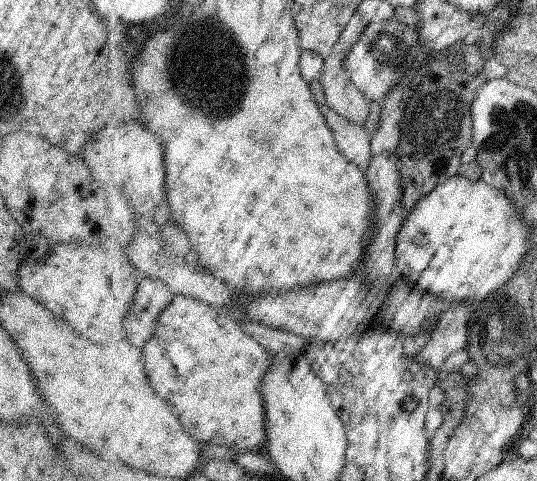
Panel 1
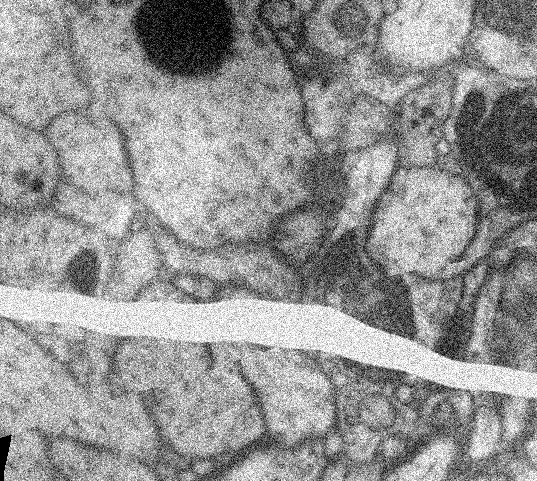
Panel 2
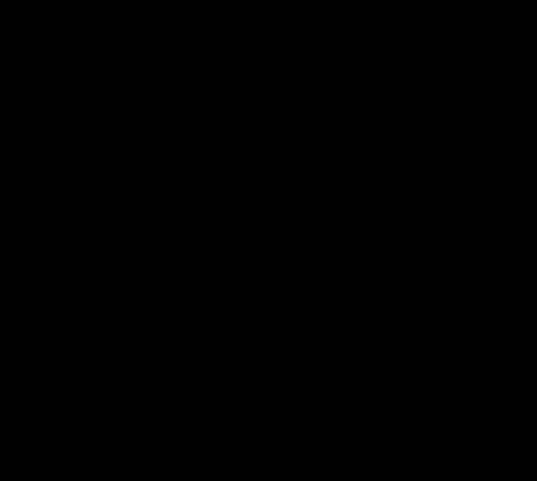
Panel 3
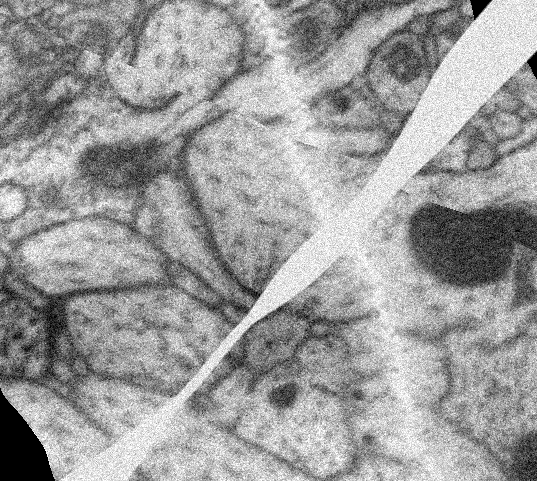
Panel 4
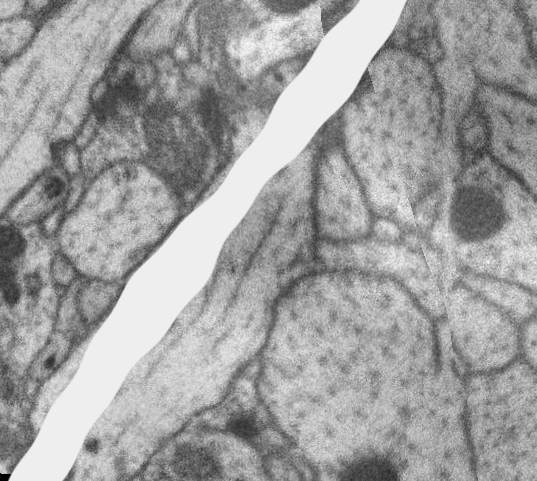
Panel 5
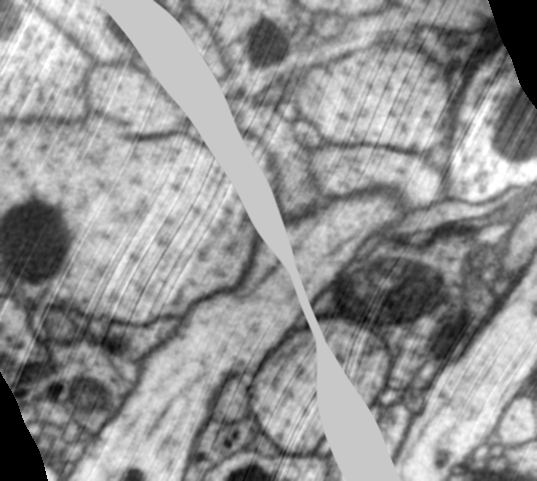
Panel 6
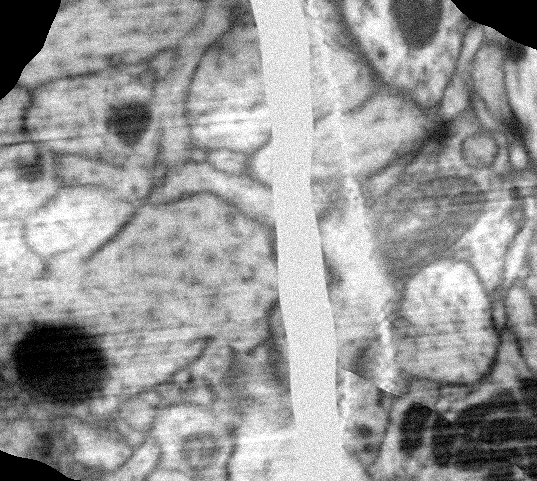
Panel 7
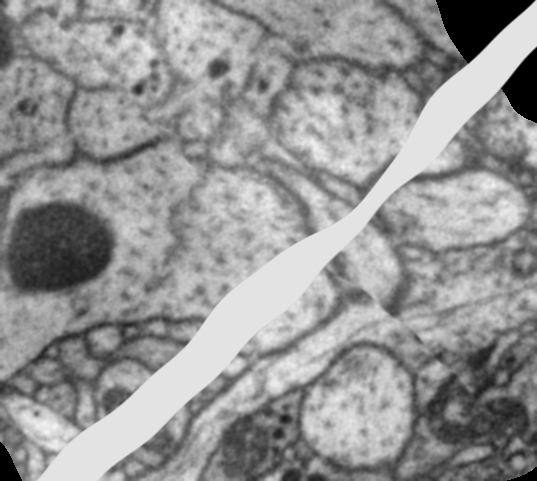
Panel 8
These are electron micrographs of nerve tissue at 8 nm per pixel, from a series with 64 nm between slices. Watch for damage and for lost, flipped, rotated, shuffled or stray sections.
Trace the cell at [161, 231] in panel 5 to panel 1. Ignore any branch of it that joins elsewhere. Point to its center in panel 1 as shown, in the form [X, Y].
[464, 240]

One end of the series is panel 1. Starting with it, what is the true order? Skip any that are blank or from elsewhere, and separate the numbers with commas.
1, 8, 4, 2, 7, 6, 5

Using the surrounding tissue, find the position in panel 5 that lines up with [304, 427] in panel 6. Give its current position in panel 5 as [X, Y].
[77, 231]

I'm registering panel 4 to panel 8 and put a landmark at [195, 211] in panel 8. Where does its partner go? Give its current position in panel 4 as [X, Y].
[290, 223]

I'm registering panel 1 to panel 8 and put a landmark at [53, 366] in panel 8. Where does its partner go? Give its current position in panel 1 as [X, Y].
[312, 3]

